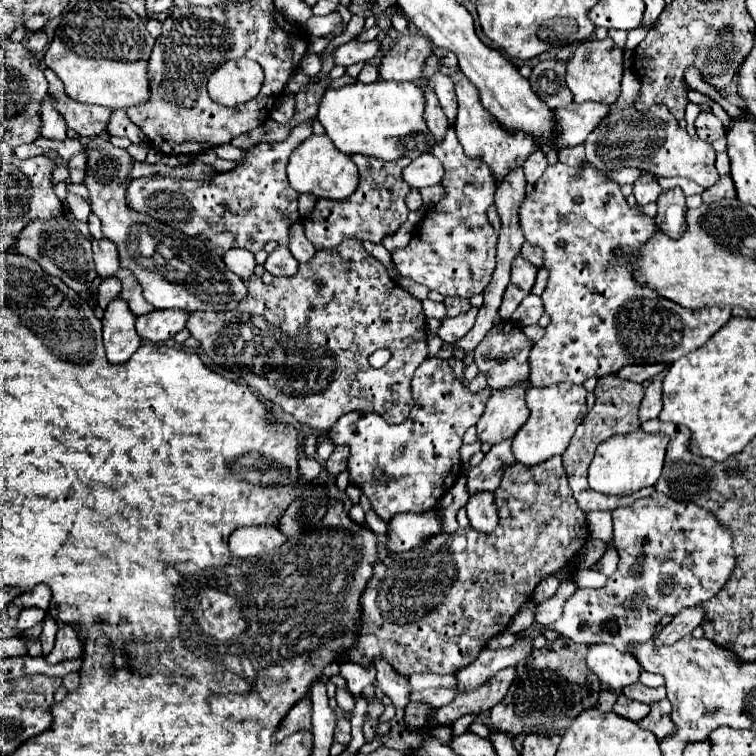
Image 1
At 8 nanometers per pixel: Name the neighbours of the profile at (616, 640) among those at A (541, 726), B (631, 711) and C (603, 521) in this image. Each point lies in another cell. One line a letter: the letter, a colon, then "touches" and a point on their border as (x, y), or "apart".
A: touches (573, 640)
B: apart
C: touches (612, 528)

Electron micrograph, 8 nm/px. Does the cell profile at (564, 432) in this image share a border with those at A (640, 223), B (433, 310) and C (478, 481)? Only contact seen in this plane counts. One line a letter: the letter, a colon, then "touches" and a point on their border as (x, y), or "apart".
A: touches (557, 383)
B: apart
C: touches (511, 450)

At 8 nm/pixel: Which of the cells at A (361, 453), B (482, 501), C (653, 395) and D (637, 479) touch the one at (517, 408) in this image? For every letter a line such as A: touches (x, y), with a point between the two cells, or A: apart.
A: touches (484, 409)
B: apart
C: apart
D: apart

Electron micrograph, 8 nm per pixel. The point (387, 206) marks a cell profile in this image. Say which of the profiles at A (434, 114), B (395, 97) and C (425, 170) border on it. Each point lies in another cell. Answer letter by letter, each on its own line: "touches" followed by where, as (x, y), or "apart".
A: apart
B: touches (379, 158)
C: touches (402, 177)

